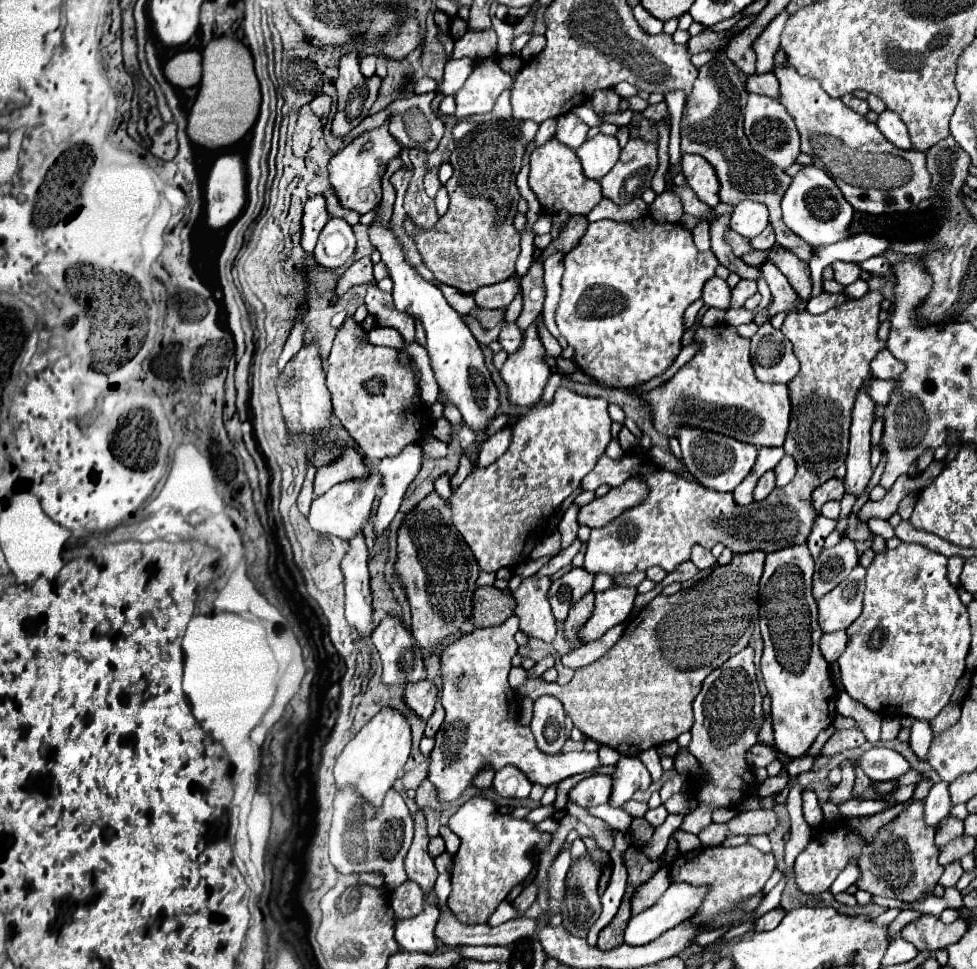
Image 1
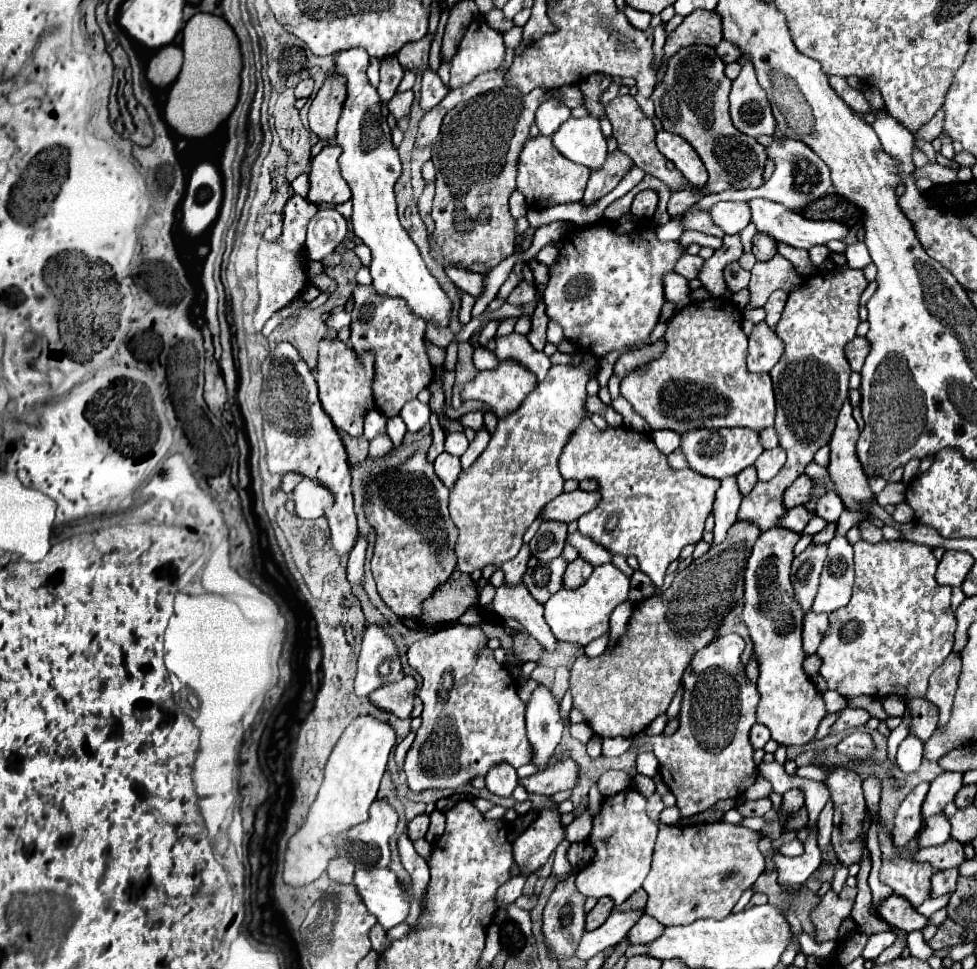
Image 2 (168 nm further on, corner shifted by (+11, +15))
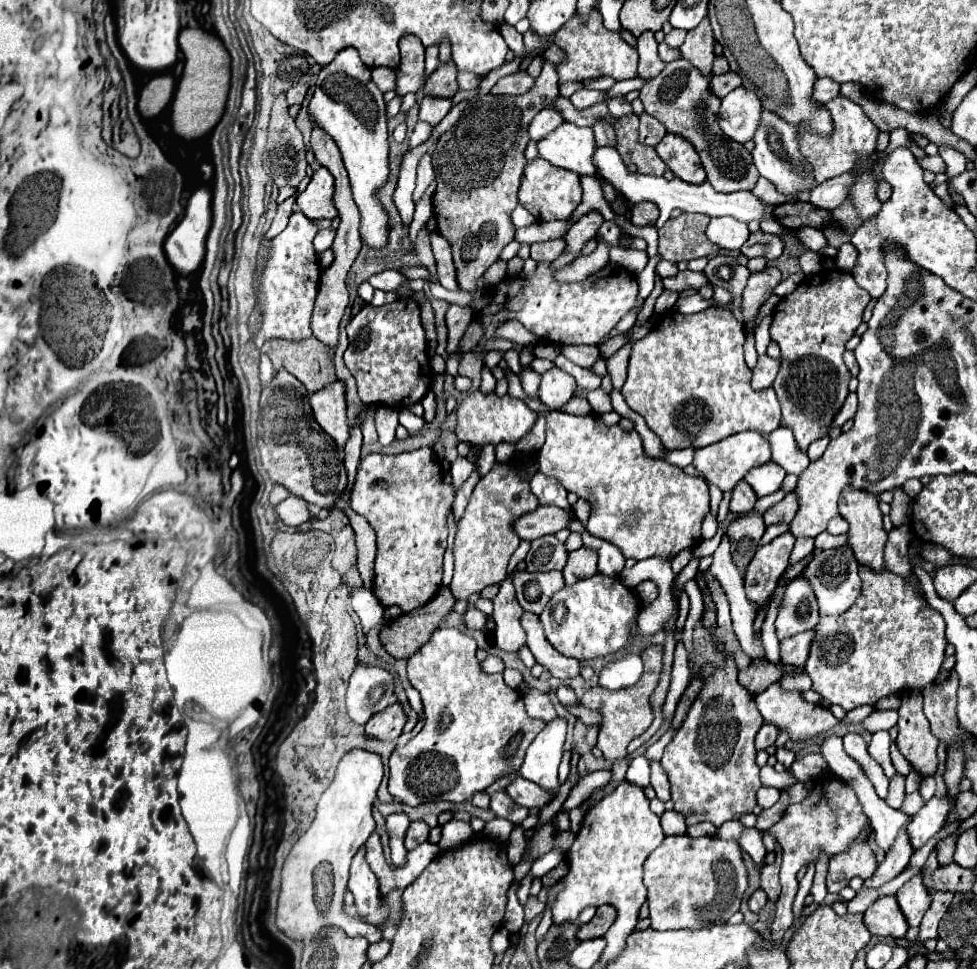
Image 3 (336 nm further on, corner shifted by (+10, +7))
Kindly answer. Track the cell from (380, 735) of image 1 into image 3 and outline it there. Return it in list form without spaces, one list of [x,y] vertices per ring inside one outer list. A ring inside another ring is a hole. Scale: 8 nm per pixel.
[[[353,749],[341,759],[333,783],[319,799],[315,821],[311,823],[309,831],[293,845],[283,865],[283,881],[281,881],[281,895],[277,907],[277,927],[289,939],[303,943],[311,941],[313,923],[321,923],[321,927],[333,925],[337,929],[343,929],[349,937],[359,935],[365,937],[369,943],[381,941],[381,931],[375,925],[363,923],[363,919],[353,919],[343,911],[343,895],[347,891],[351,859],[357,853],[357,849],[375,831],[371,807],[377,797],[375,793],[381,779],[383,779],[383,761],[379,755],[363,749]],[[319,865],[329,865],[333,875],[333,899],[327,909],[321,909],[319,903],[315,901],[315,869]]]

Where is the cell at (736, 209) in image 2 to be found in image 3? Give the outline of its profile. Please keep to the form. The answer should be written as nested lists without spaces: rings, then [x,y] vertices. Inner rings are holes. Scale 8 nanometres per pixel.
[[[717,217],[709,221],[705,235],[713,245],[721,249],[739,251],[749,237],[749,229],[745,223],[735,221],[735,217]]]

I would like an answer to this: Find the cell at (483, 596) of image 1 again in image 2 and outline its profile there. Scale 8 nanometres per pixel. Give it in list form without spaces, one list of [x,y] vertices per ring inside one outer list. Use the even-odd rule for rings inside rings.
[[[454,571],[446,585],[438,587],[434,597],[424,603],[422,619],[424,623],[440,623],[440,621],[456,621],[470,607],[478,603],[478,589],[474,579],[468,573]]]

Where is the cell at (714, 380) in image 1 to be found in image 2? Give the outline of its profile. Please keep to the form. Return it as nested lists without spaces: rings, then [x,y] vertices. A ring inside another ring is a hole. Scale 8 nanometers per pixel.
[[[724,297],[690,303],[670,323],[666,335],[666,351],[642,369],[628,373],[620,383],[620,395],[656,429],[672,429],[686,433],[690,429],[748,427],[762,431],[774,425],[774,389],[768,373],[750,373],[746,369],[746,335],[742,331],[742,311]]]

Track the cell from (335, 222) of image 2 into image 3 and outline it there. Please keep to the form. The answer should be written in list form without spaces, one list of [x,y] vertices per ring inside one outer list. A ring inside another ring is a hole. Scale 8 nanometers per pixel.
[[[323,229],[323,231],[319,231],[317,235],[315,235],[315,251],[317,253],[323,253],[325,249],[331,249],[331,245],[333,245],[333,239],[335,239],[335,231],[333,229]]]

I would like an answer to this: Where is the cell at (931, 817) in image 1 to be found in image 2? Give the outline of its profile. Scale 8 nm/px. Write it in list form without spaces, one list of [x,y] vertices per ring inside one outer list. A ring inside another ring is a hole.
[[[922,781],[918,783],[910,795],[902,801],[898,813],[896,813],[896,819],[894,819],[894,829],[892,829],[892,835],[894,835],[894,843],[898,847],[906,845],[910,839],[918,837],[920,829],[922,829],[922,801],[926,799],[926,793],[928,793],[928,787],[930,783]]]

